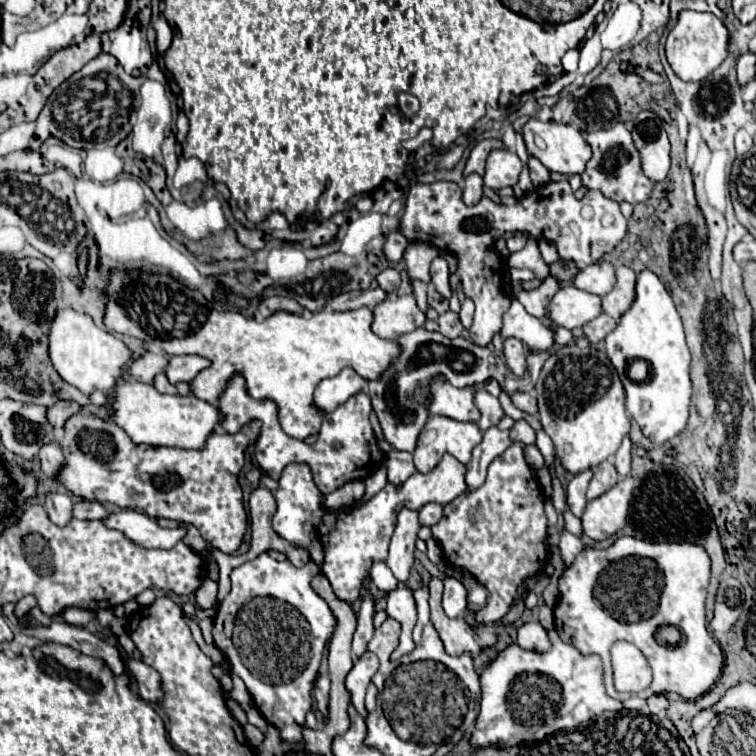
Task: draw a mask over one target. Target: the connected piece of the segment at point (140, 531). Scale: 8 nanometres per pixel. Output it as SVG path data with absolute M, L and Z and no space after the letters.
M130 508L110 514L104 524L108 528L124 532L126 538L142 548L174 548L176 542L180 542L186 534L186 528L162 528L154 518Z

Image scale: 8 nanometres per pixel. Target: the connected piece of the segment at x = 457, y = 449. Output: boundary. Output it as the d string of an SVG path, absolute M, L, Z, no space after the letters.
M432 416L420 432L414 450L418 472L430 472L444 454L452 454L458 462L468 464L472 448L482 440L476 422L458 422L446 416Z

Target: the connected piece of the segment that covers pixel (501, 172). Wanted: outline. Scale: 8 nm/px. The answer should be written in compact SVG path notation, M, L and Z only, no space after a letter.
M492 150L486 162L484 184L492 190L514 186L522 172L522 162L516 152L510 150Z

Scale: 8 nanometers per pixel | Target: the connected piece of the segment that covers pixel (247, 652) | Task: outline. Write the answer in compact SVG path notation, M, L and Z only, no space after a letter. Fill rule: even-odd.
M260 554L258 558L244 562L230 572L232 590L214 616L214 644L230 662L232 672L244 680L246 690L260 714L266 718L266 722L280 730L286 742L302 740L304 718L312 710L312 688L320 670L322 652L336 628L336 618L330 606L310 586L310 580L318 572L320 568L314 562L296 568L288 560L278 562L268 554Z

